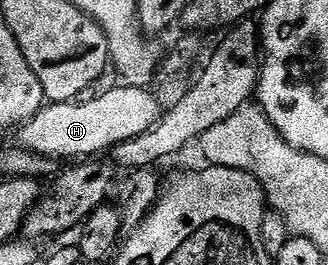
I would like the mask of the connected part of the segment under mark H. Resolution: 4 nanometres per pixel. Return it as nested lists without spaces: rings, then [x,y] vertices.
[[[123,83],[117,85],[117,89],[108,89],[97,97],[89,96],[87,100],[45,104],[25,125],[19,126],[19,144],[44,157],[92,159],[107,154],[118,143],[142,135],[142,131],[150,131],[162,115],[159,99],[148,93],[152,91],[147,88],[134,89]]]

